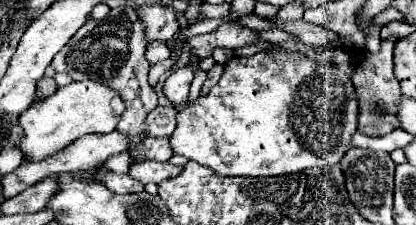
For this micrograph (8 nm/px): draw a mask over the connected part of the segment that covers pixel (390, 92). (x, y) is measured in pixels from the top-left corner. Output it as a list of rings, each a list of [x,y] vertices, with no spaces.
[[[388,37],[380,41],[378,53],[370,53],[364,49],[362,51],[364,57],[352,73],[352,83],[356,89],[356,101],[358,101],[358,131],[368,137],[382,137],[400,127],[400,119],[398,119],[400,87],[392,71],[394,43],[396,43],[396,37]]]

